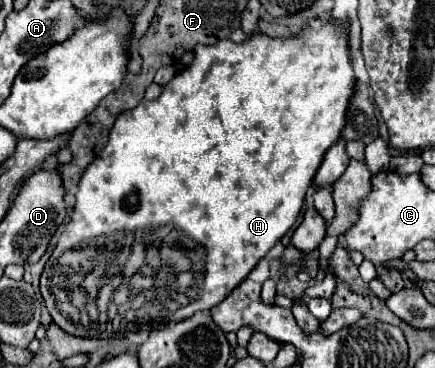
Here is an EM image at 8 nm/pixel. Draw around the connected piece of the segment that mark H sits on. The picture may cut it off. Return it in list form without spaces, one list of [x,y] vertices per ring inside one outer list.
[[[334,17],[322,21],[318,29],[306,25],[290,37],[268,37],[266,33],[254,33],[244,43],[234,43],[228,39],[218,41],[216,45],[196,45],[194,61],[184,71],[176,73],[168,85],[164,85],[156,103],[142,101],[138,107],[118,117],[110,131],[108,145],[102,149],[98,159],[94,159],[90,167],[86,167],[76,191],[72,219],[64,227],[58,245],[40,277],[40,291],[54,323],[76,337],[120,339],[126,333],[158,329],[168,323],[182,321],[196,311],[208,311],[224,301],[224,297],[250,275],[258,261],[266,257],[266,253],[294,225],[300,215],[306,191],[316,171],[320,169],[326,151],[340,139],[342,129],[346,127],[346,111],[356,87],[350,53],[350,25],[348,21],[340,21]]]

